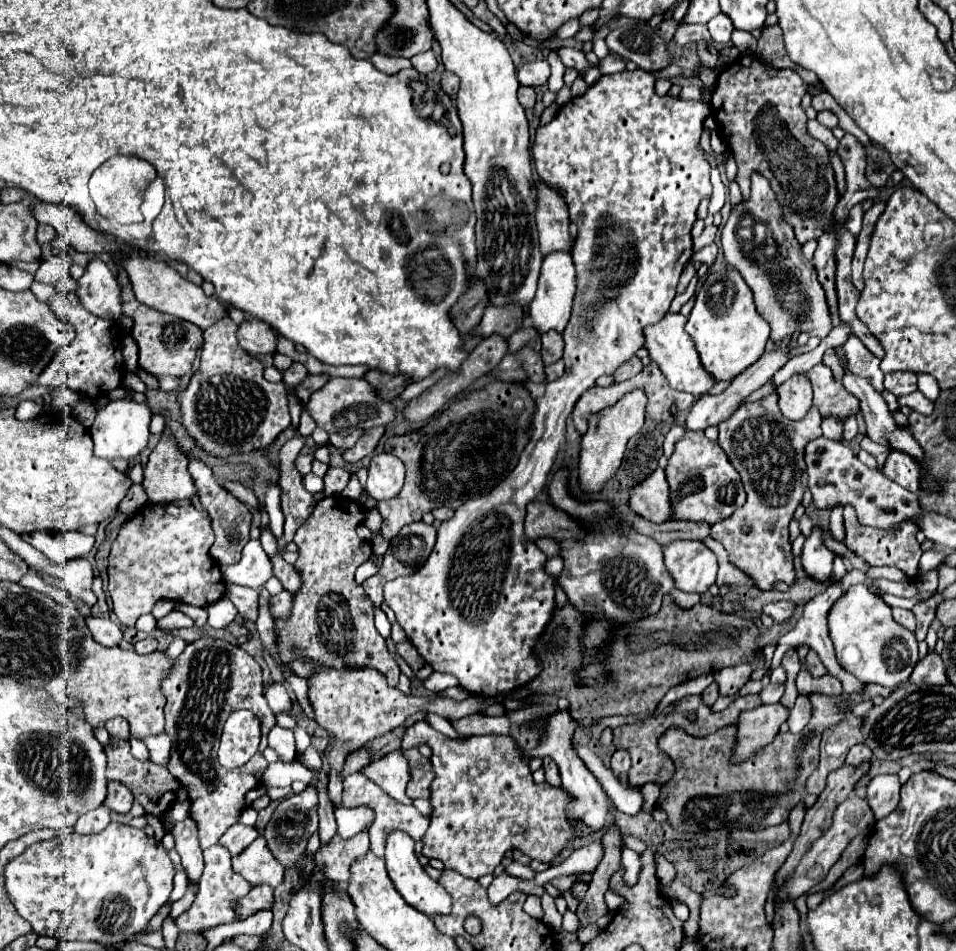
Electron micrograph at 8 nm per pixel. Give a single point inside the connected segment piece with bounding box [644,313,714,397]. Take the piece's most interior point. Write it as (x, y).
(669, 345)

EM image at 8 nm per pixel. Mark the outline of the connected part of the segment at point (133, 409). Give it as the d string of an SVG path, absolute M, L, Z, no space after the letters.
M124 399L110 401L106 407L102 407L98 411L98 415L90 427L90 437L94 441L92 453L100 459L106 459L106 461L114 461L114 459L132 461L148 445L150 417L152 417L152 413L146 405L140 405L134 401L124 401Z

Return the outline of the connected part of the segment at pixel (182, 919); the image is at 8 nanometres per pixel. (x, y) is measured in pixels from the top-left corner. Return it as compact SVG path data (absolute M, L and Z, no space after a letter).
M212 845L212 847L204 849L204 871L202 871L202 877L200 877L198 885L200 885L200 891L198 891L192 907L184 915L174 919L180 933L184 933L184 931L186 933L196 933L196 931L210 929L210 927L216 927L216 925L242 921L240 915L236 913L236 905L240 903L240 897L244 897L244 893L250 893L252 885L248 881L244 881L244 877L240 877L232 869L230 851L226 847Z

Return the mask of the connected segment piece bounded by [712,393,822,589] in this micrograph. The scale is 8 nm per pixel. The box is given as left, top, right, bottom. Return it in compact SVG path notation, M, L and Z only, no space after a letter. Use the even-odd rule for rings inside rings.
M770 393L760 401L742 403L728 421L718 425L718 445L740 473L748 499L732 517L712 525L712 537L724 545L730 563L754 577L760 589L774 589L778 581L788 585L796 581L788 525L806 491L804 445L822 435L820 421L822 417L816 407L804 419L788 421L778 409L778 395ZM742 525L750 527L746 537L742 537Z

